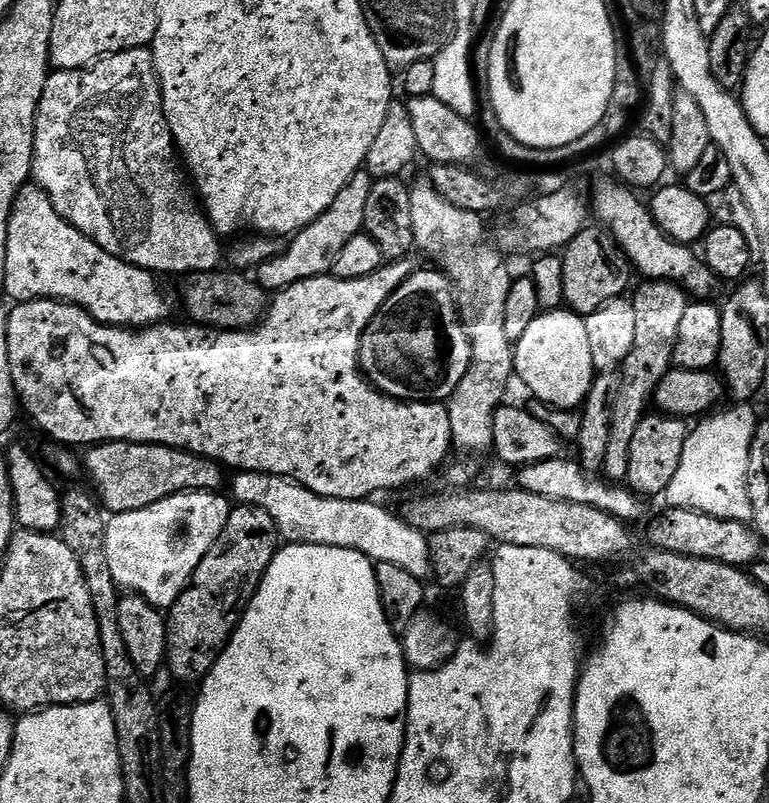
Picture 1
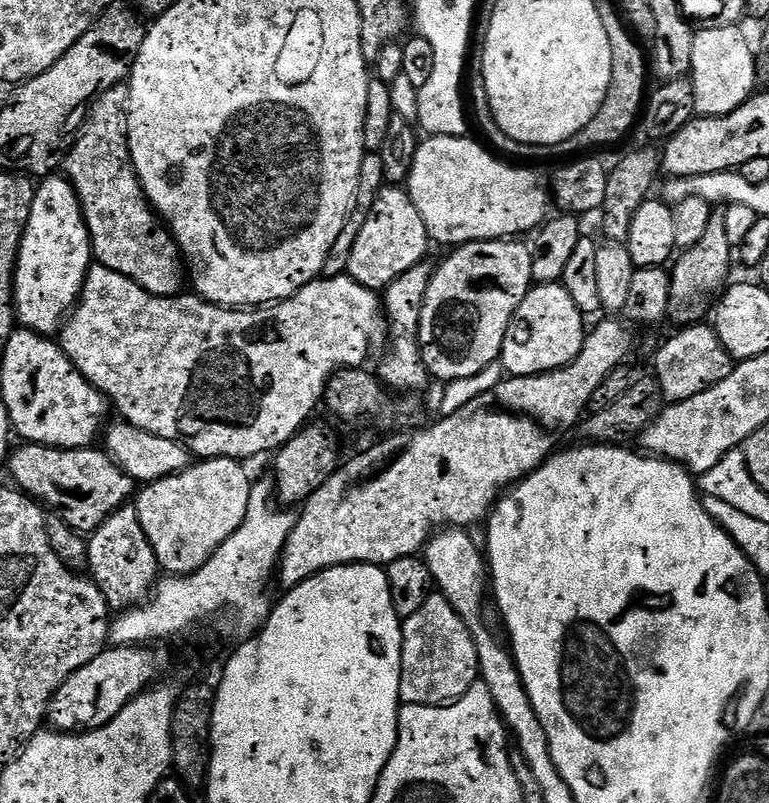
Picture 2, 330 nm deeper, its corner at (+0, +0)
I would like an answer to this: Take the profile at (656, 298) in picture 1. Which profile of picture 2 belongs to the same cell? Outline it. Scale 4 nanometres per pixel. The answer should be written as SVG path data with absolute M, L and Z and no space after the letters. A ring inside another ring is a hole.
M724 210L713 211L710 226L706 226L706 234L702 234L702 238L698 238L698 242L693 248L683 249L671 265L672 306L670 316L673 321L677 320L677 325L687 326L703 321L705 319L704 303L707 302L708 295L716 291L719 293L725 287L724 279L727 278L728 271L732 268L732 260L734 264L734 245L726 234L725 222Z

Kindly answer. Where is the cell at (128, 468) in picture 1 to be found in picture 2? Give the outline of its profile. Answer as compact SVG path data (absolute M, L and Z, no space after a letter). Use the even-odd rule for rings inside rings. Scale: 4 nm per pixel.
M29 443L20 447L9 455L6 465L7 471L12 471L16 479L15 487L43 502L49 509L57 508L59 518L73 528L80 524L93 524L99 528L108 516L127 505L137 491L138 484L132 473L113 460L107 451L95 452L97 449L92 446L47 448L44 444Z

